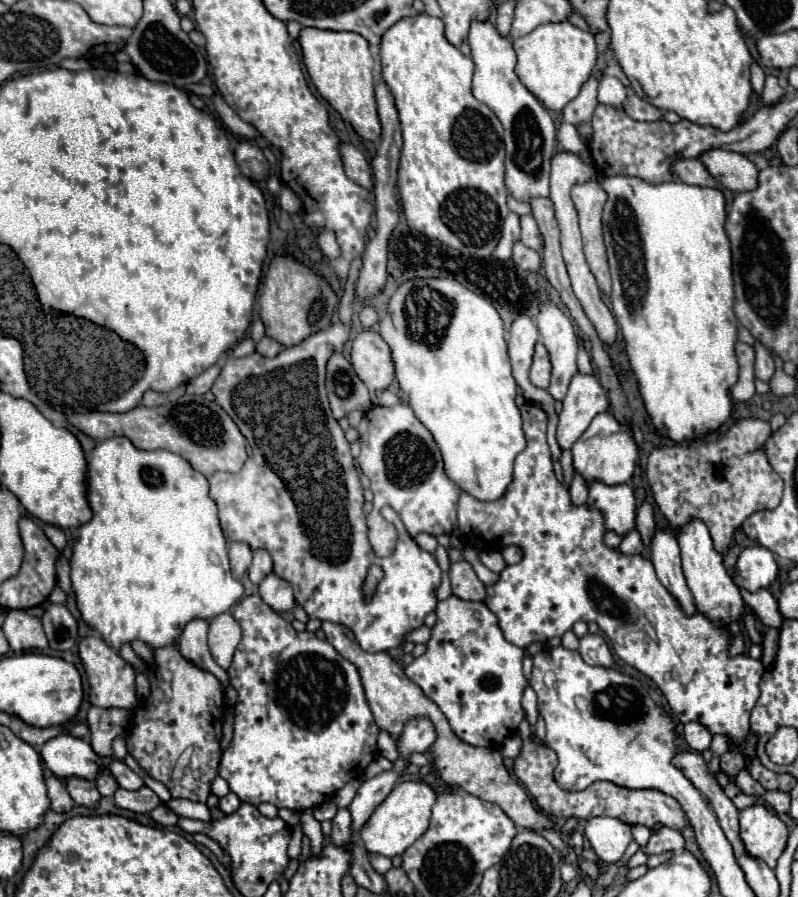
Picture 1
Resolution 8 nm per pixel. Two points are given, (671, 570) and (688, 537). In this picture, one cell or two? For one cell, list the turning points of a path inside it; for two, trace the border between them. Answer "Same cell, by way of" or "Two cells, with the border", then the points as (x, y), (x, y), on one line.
Two cells, with the border (677, 537), (678, 544), (680, 547), (683, 575), (685, 576), (687, 587), (689, 587), (691, 593), (693, 594), (695, 607), (698, 610)

